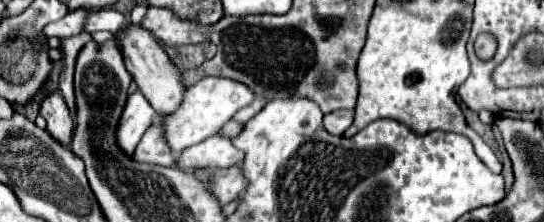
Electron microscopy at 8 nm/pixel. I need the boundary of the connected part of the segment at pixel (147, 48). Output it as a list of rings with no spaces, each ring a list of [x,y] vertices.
[[[129,23],[125,27],[125,31],[117,31],[115,37],[121,43],[121,51],[123,51],[123,59],[125,59],[127,71],[133,75],[139,91],[147,97],[151,107],[159,115],[173,113],[181,103],[185,87],[183,87],[181,79],[179,79],[179,75],[181,75],[179,69],[171,63],[171,59],[163,51],[163,47],[155,41],[155,37],[147,29],[143,29],[141,25],[133,25],[133,23]]]

